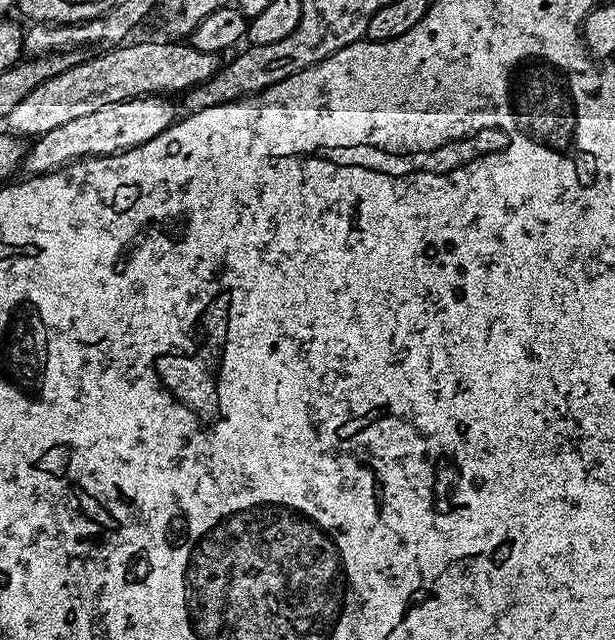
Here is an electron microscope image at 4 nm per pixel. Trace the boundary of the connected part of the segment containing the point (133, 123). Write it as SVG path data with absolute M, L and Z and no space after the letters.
M156 95L129 99L121 103L108 103L107 106L101 107L98 111L92 111L90 115L81 115L70 123L64 123L62 127L53 127L53 131L45 131L40 137L34 138L30 142L22 168L28 169L26 172L31 175L52 173L67 165L72 165L74 161L81 161L84 157L108 157L114 153L129 151L141 143L149 143L149 139L157 139L157 135L161 135L161 131L165 131L170 125L175 124L177 114L175 114L175 105L171 101L174 100L170 96Z

